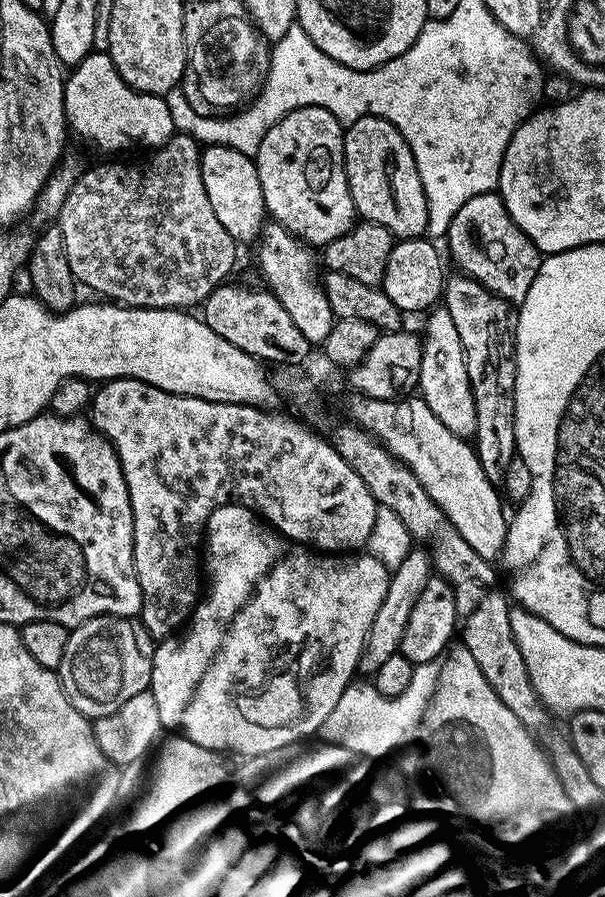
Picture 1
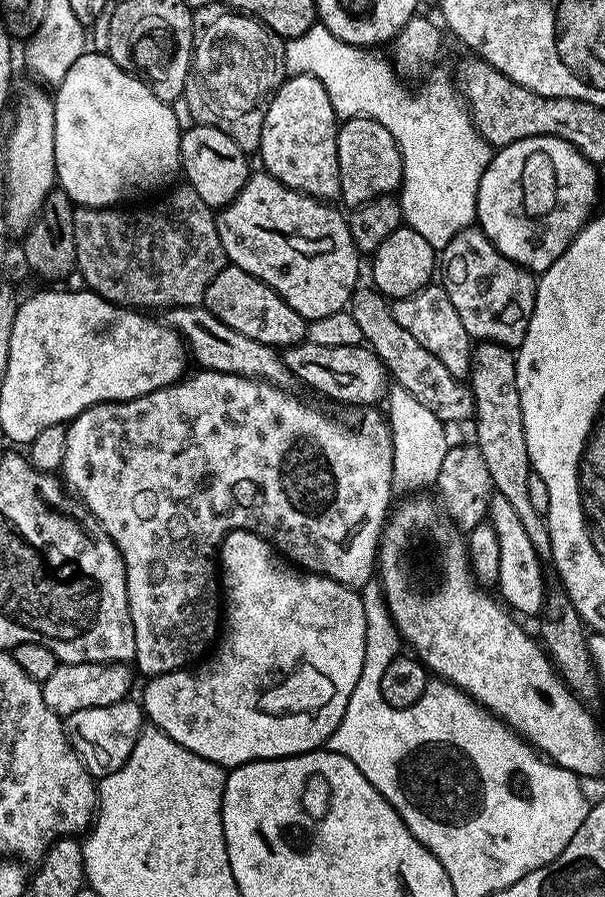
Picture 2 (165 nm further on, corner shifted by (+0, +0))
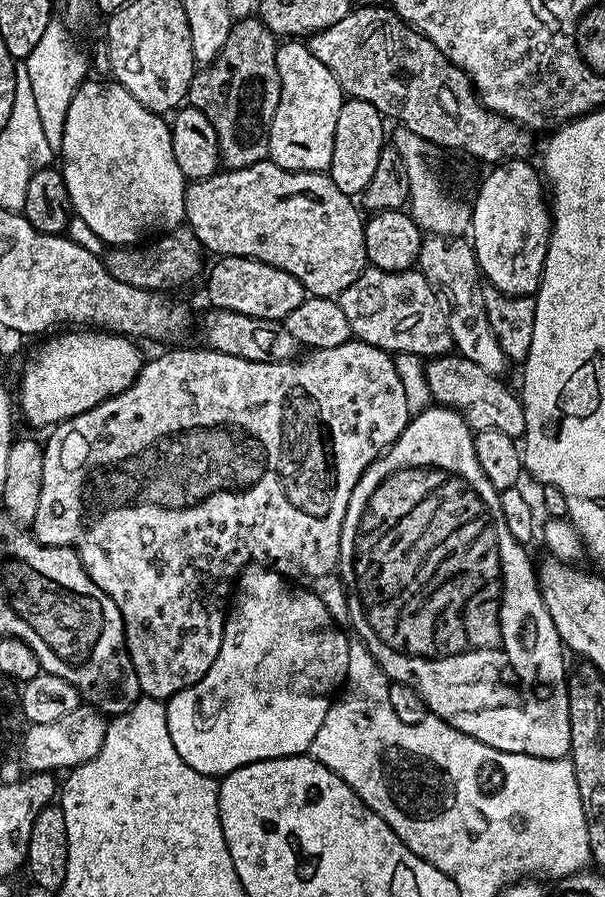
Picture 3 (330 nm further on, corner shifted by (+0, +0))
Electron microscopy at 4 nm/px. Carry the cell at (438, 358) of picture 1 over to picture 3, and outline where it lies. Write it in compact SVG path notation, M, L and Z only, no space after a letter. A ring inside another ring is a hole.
M367 267L364 273L348 287L347 290L338 298L342 310L346 313L346 318L350 321L352 327L352 335L357 340L363 340L366 344L374 344L377 348L383 348L385 352L389 354L411 354L417 358L435 358L442 356L453 351L454 345L452 343L452 331L448 325L449 313L444 312L444 308L440 305L440 300L436 297L437 289L432 283L428 281L426 277L419 272L419 270L409 270L406 272L387 272L381 268Z

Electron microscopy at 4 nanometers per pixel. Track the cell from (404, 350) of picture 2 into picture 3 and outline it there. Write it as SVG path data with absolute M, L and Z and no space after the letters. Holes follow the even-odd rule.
M445 354L429 359L426 364L426 375L430 394L437 405L460 413L473 433L482 430L502 430L502 434L513 438L523 437L526 430L526 414L521 397L516 396L503 384L500 376L490 374L470 362L470 358L459 354Z

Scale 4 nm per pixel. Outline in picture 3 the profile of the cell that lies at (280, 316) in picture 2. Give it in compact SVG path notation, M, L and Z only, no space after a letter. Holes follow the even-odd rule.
M222 256L215 262L206 272L208 300L213 309L283 322L306 298L302 284L292 274L286 274L286 270L278 270L278 266L245 256Z

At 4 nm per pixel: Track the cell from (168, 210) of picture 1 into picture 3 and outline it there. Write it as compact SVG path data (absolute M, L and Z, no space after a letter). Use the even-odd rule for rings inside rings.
M187 226L173 228L156 239L148 242L153 242L153 244L145 243L143 246L113 247L111 249L113 252L109 256L103 257L103 262L110 270L110 274L114 274L114 278L118 278L118 282L126 282L130 286L153 290L172 290L168 288L188 284L200 271L200 275L205 271L206 264L203 264L200 259L206 256L206 252L200 239L192 233L191 228Z

